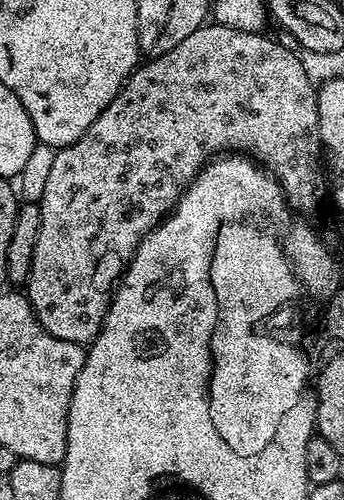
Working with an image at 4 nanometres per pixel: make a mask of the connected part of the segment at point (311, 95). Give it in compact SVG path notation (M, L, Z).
M204 24L193 32L187 40L179 44L169 52L157 57L150 57L150 62L142 61L137 69L130 74L121 91L107 104L107 108L79 140L75 140L70 146L62 146L56 151L51 172L48 173L47 186L39 201L41 207L41 223L39 224L39 240L35 243L35 256L31 260L31 272L27 283L27 297L39 324L51 336L59 340L71 340L75 344L88 347L89 343L99 336L101 325L105 323L105 317L109 311L109 303L113 301L113 292L119 279L125 273L125 267L133 259L134 252L139 244L147 237L149 231L165 219L166 214L176 206L177 201L185 195L185 189L194 182L202 166L218 156L236 152L241 156L248 156L256 160L269 173L277 178L282 192L288 198L292 209L301 216L311 216L321 206L321 201L327 198L327 174L323 169L323 147L321 145L321 133L319 132L319 104L317 103L317 86L309 79L305 66L301 63L302 55L296 49L288 50L280 46L273 38L265 38L264 33L248 34L239 32L230 26L218 26L216 24Z

